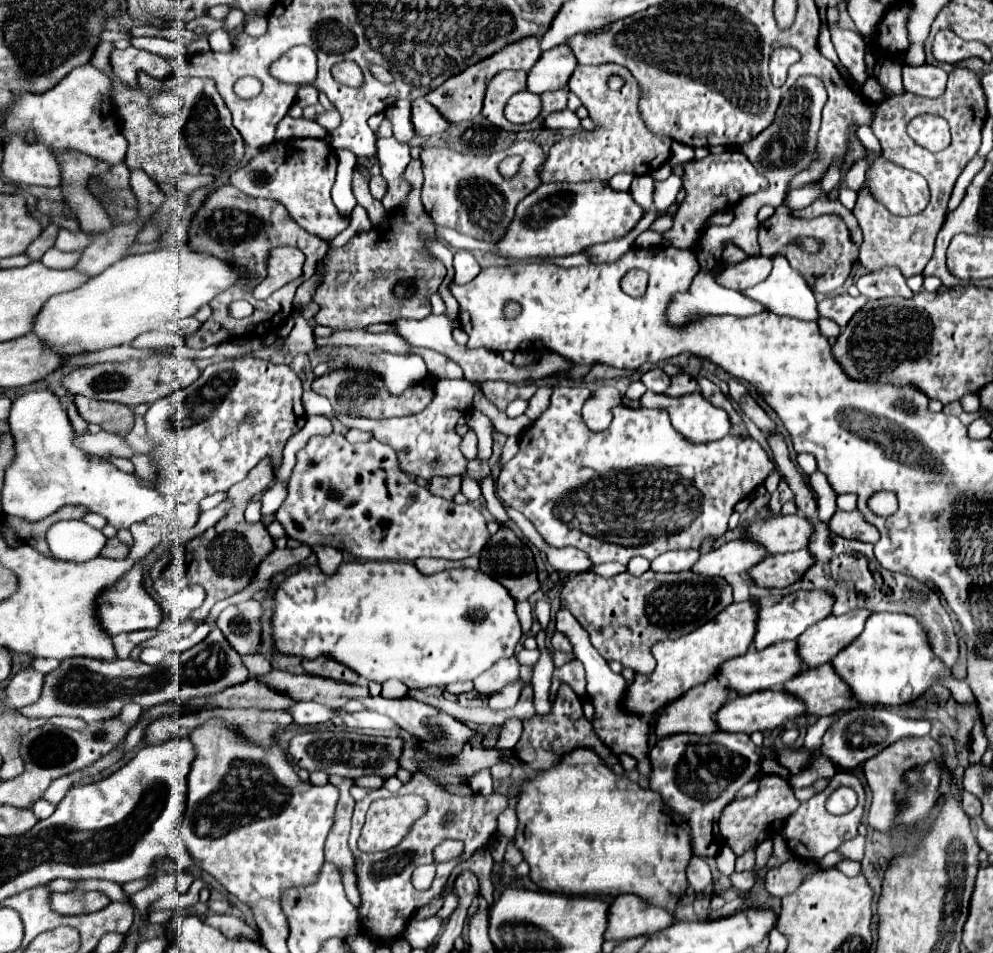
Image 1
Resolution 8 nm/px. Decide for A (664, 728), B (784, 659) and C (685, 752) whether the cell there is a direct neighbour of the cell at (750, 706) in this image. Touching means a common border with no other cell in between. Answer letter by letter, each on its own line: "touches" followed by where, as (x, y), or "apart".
A: touches (717, 712)
B: touches (758, 690)
C: touches (733, 732)

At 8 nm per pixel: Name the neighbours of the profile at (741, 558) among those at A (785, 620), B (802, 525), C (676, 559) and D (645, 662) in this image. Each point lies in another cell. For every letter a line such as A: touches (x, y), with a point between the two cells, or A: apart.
A: apart
B: touches (756, 542)
C: touches (695, 562)
D: touches (706, 574)

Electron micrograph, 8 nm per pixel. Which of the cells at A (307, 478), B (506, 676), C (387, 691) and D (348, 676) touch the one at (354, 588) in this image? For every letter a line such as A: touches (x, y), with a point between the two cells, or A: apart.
A: touches (398, 560)
B: touches (492, 665)
C: touches (398, 680)
D: touches (338, 662)

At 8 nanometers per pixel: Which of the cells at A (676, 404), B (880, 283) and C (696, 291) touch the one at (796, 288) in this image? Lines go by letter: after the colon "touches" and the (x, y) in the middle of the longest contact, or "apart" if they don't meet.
A: apart
B: apart
C: touches (754, 300)

